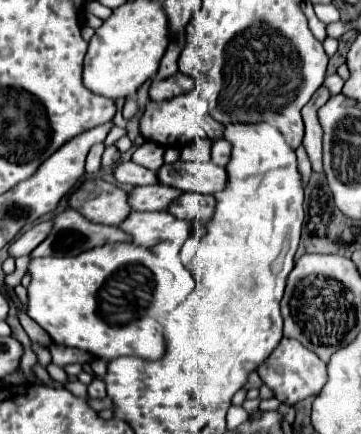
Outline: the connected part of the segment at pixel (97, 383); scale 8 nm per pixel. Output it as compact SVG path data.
M93 379L91 381L91 385L87 387L87 393L89 393L89 397L93 397L93 399L103 399L105 397L105 383L103 383L103 379Z

